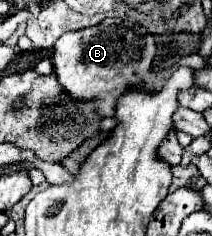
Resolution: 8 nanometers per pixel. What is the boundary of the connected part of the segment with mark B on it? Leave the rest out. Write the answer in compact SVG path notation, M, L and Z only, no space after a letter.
M103 19L99 25L61 35L53 47L53 73L67 95L77 103L93 103L95 113L113 117L117 97L131 85L159 89L167 75L151 71L153 55L157 53L153 35L141 25L123 19Z

